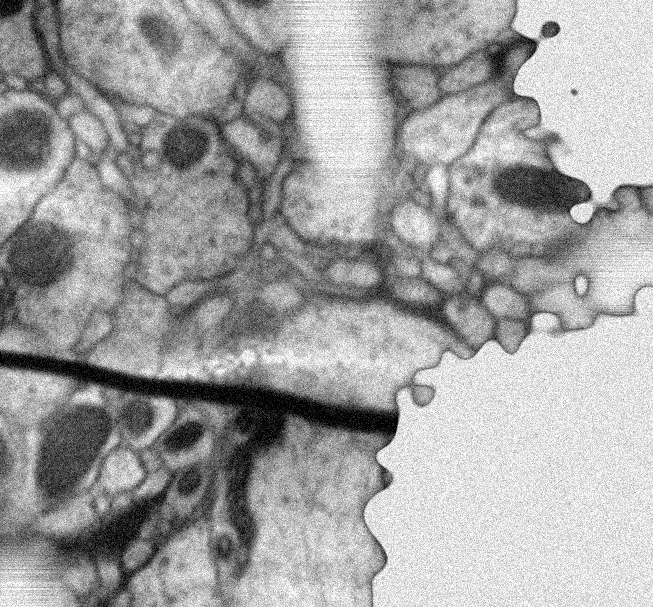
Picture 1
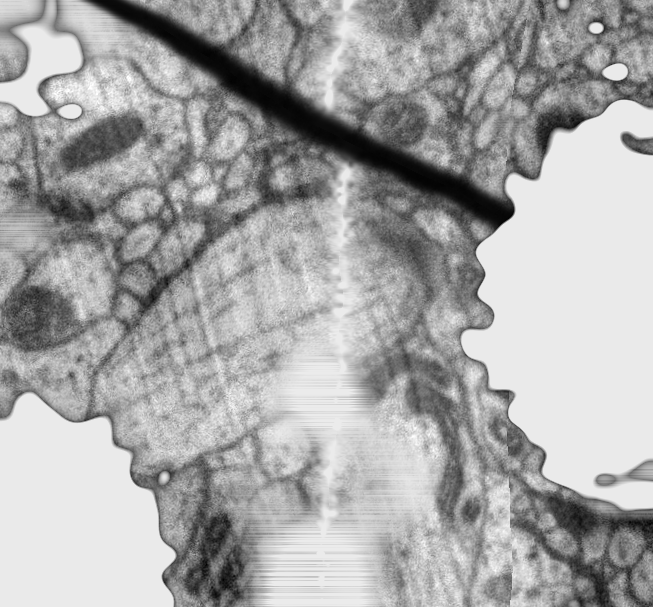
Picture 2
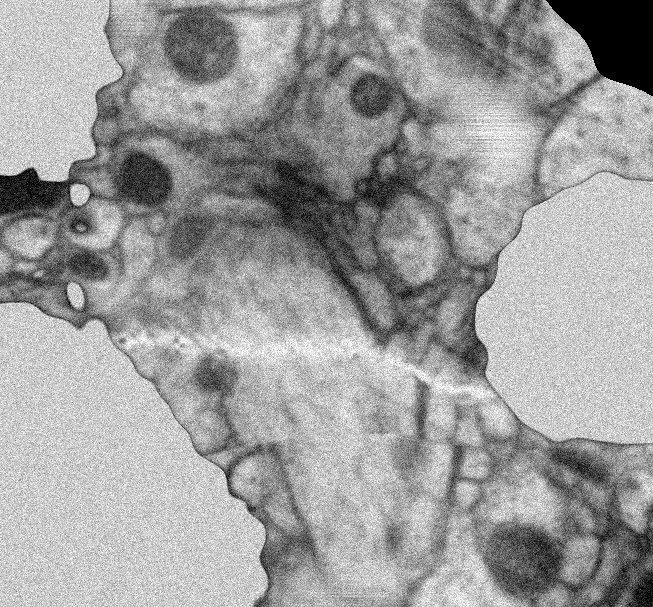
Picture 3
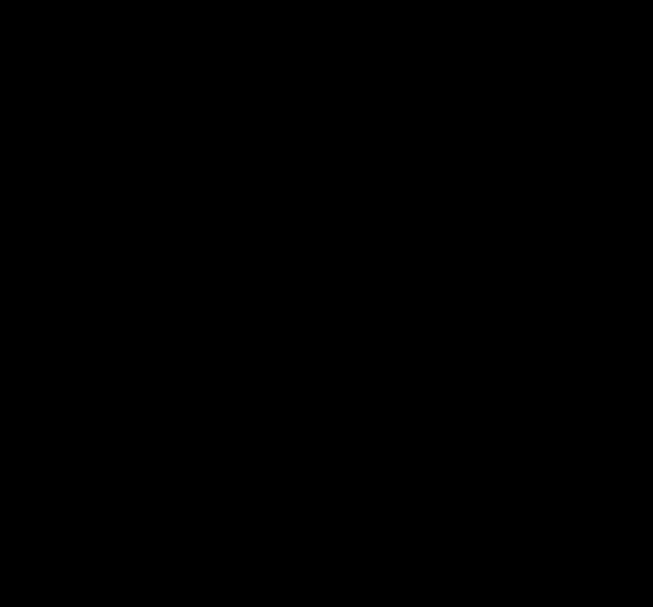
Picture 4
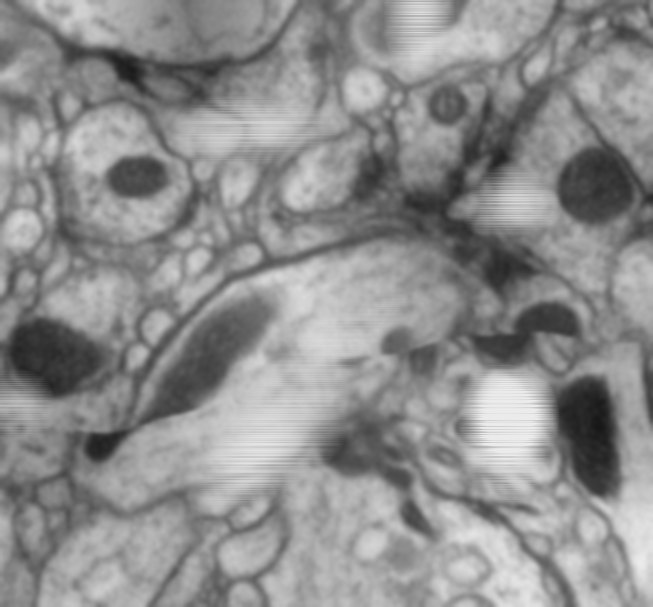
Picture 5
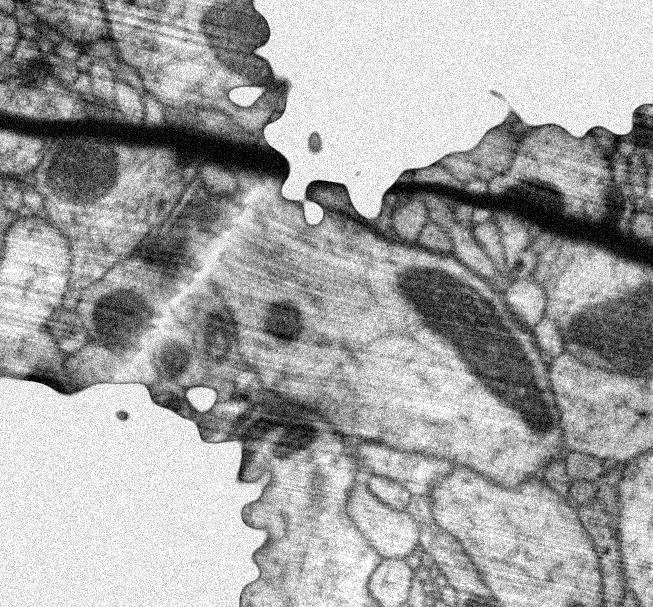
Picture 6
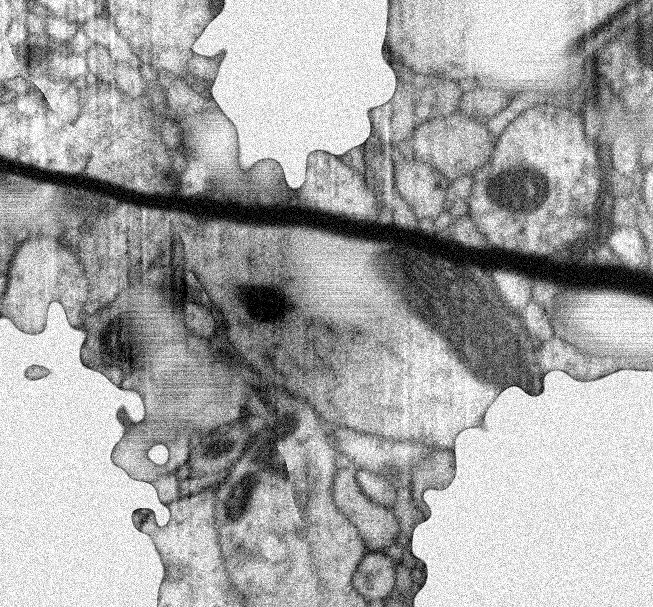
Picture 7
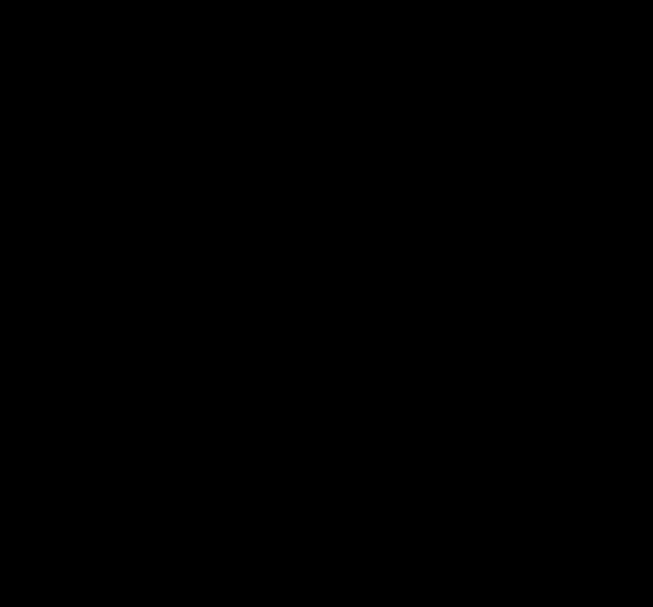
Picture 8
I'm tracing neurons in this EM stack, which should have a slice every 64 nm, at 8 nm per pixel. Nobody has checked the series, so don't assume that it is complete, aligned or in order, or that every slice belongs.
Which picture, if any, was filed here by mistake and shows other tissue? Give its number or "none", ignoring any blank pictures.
none

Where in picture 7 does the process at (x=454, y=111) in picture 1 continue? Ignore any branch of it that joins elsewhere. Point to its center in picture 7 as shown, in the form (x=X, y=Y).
(x=457, y=146)

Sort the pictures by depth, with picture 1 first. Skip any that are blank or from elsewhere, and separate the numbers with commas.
1, 2, 3, 5, 6, 7

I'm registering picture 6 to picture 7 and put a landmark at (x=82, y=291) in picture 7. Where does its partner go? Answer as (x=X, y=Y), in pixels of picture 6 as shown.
(x=71, y=266)

